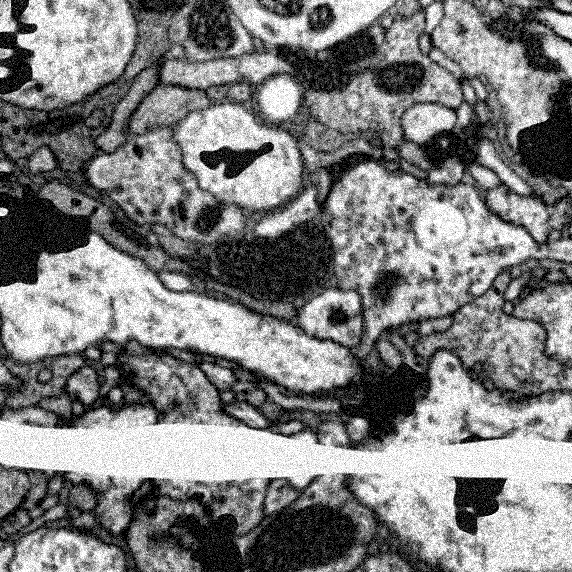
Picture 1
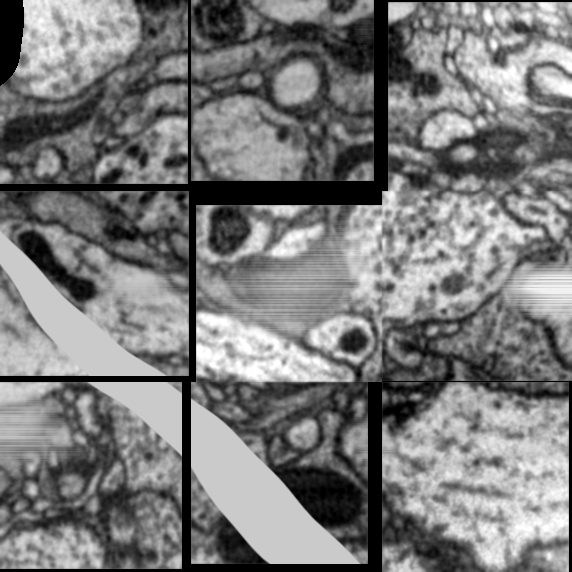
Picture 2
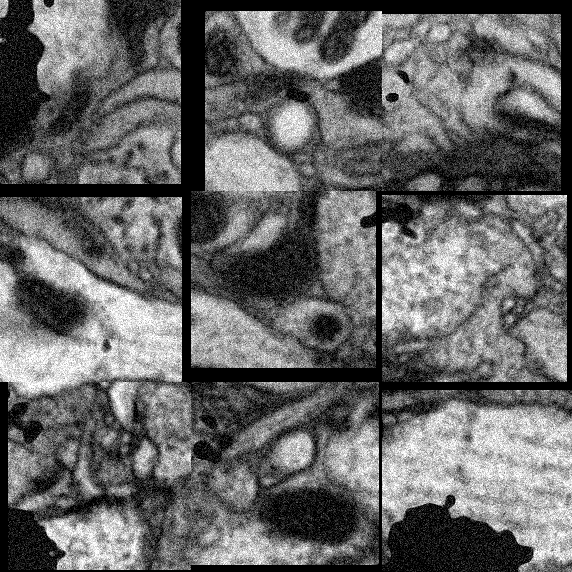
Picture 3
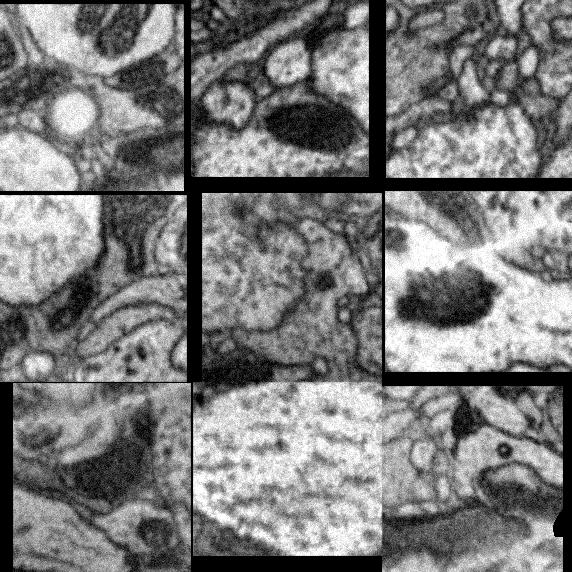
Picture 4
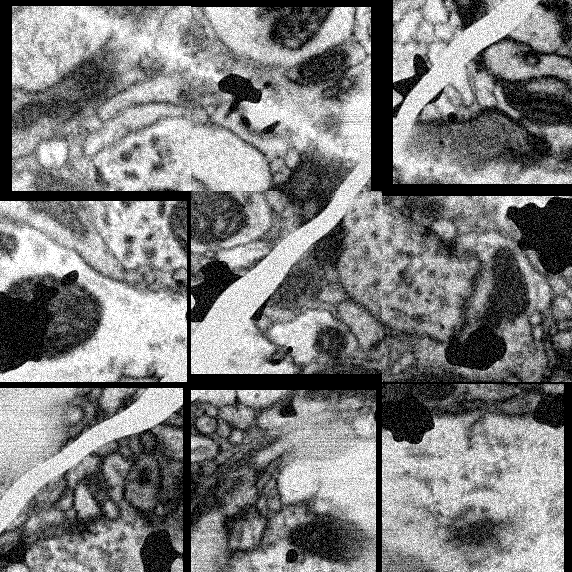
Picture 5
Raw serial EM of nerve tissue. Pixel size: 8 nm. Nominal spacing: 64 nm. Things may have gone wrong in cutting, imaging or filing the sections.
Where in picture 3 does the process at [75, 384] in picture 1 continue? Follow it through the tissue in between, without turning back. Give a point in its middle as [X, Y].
[105, 436]

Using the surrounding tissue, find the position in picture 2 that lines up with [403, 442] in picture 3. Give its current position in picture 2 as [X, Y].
[414, 421]

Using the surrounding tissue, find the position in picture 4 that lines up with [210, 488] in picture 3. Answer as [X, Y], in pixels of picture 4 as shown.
[208, 98]

